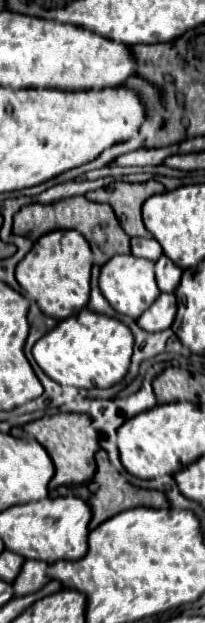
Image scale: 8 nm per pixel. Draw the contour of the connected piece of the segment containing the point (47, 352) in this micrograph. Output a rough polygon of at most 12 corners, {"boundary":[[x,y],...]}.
{"boundary":[[82,308],[34,344],[62,386],[122,382],[134,338],[116,318]]}

